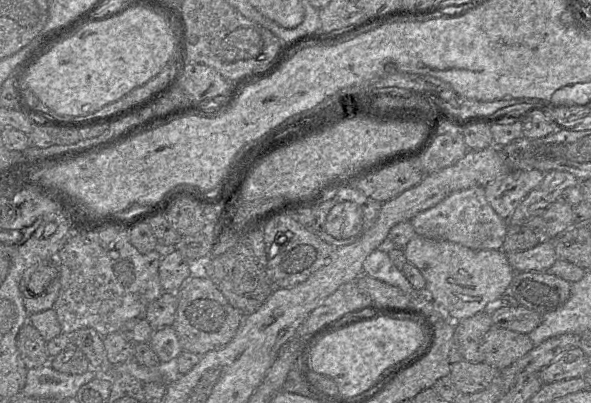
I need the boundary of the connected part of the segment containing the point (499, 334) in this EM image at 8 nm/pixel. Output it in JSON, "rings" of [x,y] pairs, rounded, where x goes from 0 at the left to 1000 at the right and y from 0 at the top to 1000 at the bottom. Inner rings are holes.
{"rings":[[[832,809],[817,839],[816,878],[821,901],[826,901],[841,921],[848,921],[904,861],[892,829]]]}

